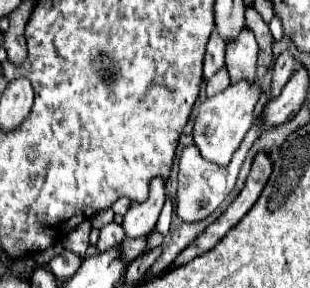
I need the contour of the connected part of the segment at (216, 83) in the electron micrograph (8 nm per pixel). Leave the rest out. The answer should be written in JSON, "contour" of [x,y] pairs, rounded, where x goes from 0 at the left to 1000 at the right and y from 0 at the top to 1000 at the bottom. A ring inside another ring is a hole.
{"contour":[[[713,236],[674,285],[668,285],[668,333],[681,326],[700,326],[713,313],[726,313],[739,299],[739,257],[726,236]]]}

